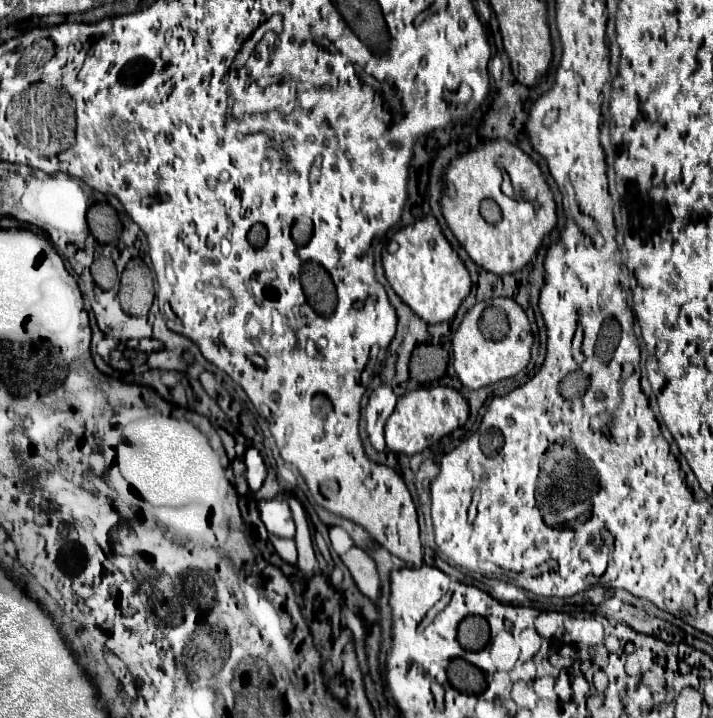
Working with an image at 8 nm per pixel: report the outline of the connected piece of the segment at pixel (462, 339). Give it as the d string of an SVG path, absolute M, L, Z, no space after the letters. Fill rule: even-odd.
M492 298L488 302L476 304L462 318L460 328L454 330L454 334L452 334L452 368L456 370L460 382L466 388L478 390L478 388L496 384L500 380L514 378L516 374L526 370L526 366L530 364L530 358L532 358L532 354L530 354L532 352L532 342L534 342L534 336L532 336L532 330L530 330L530 320L528 320L526 312L522 310L522 306L516 300L510 300L510 298ZM488 306L502 308L506 312L506 316L508 316L510 332L502 340L488 340L488 338L484 338L484 334L480 330L482 312Z

